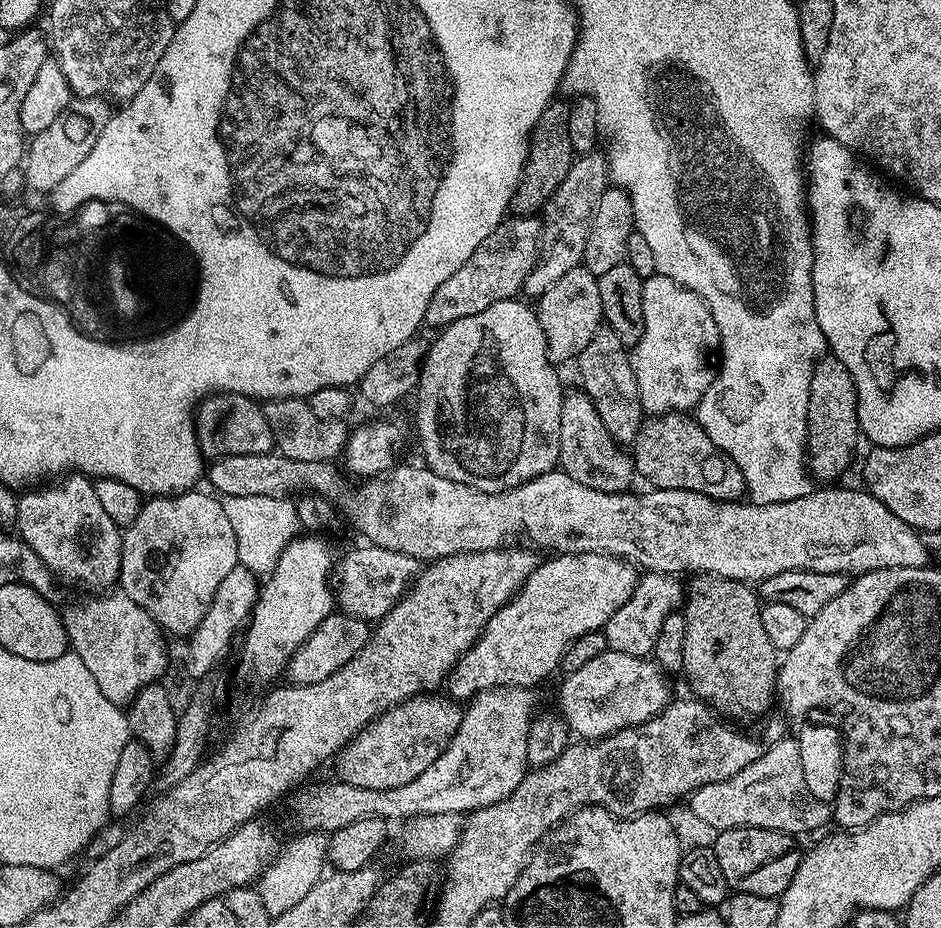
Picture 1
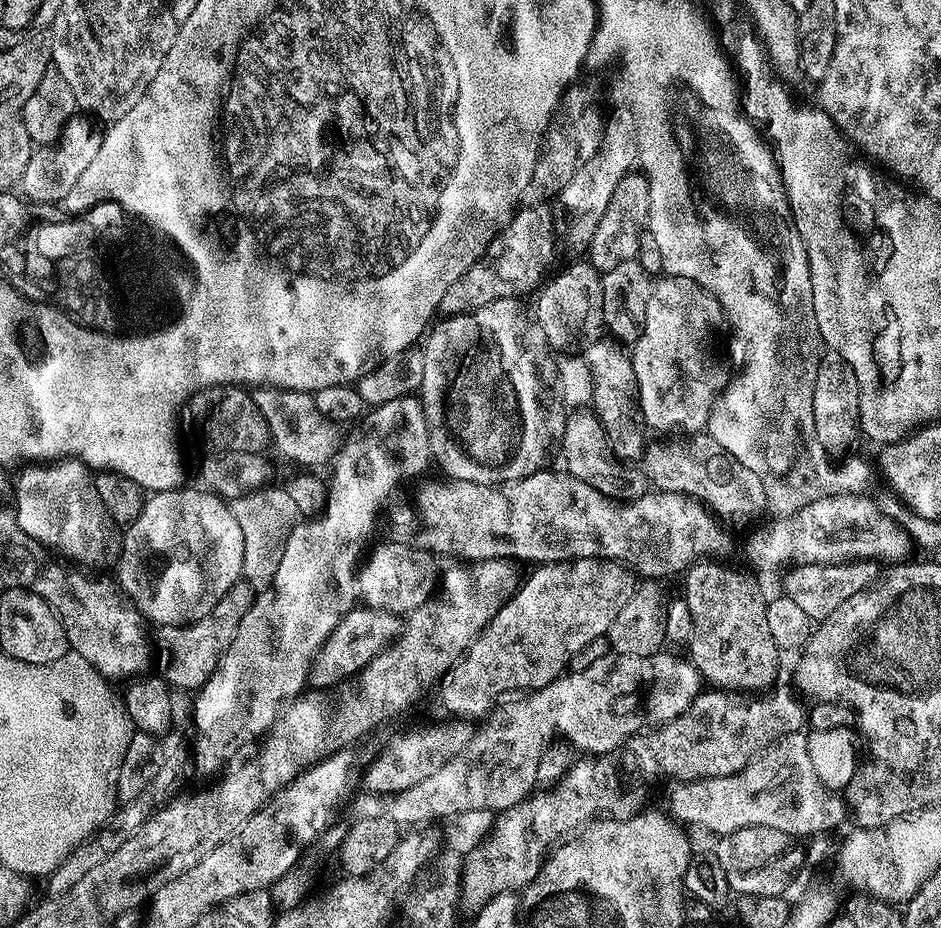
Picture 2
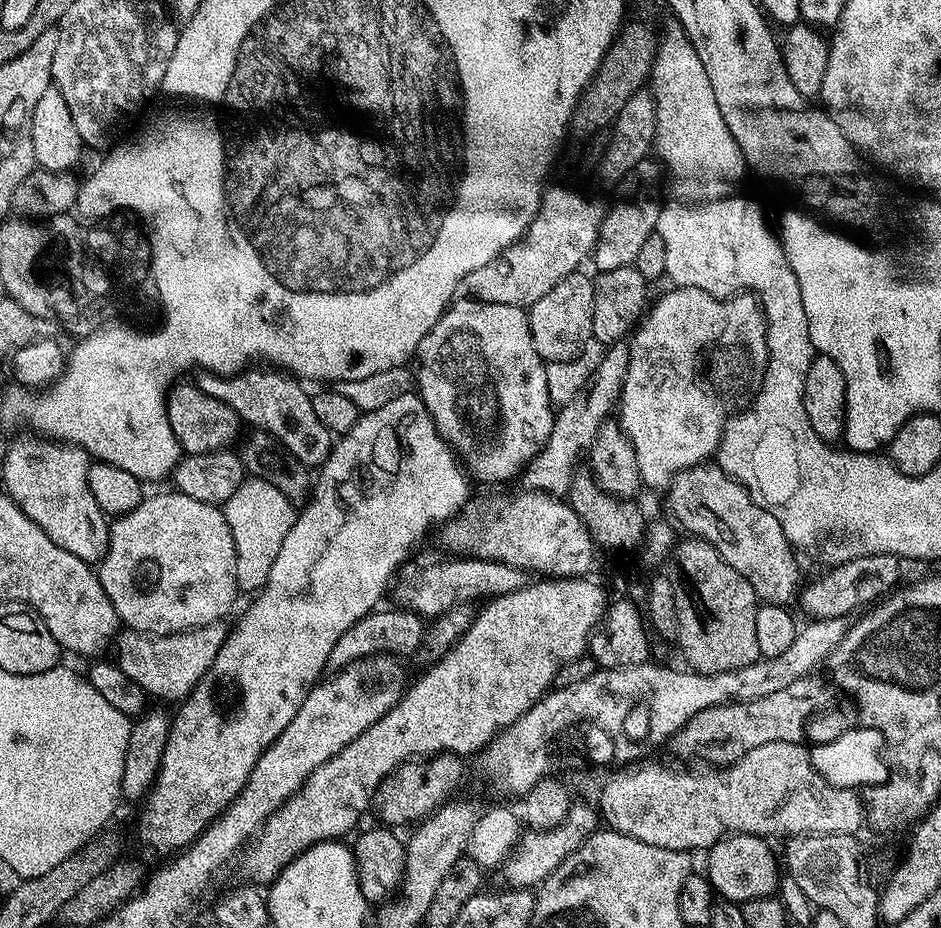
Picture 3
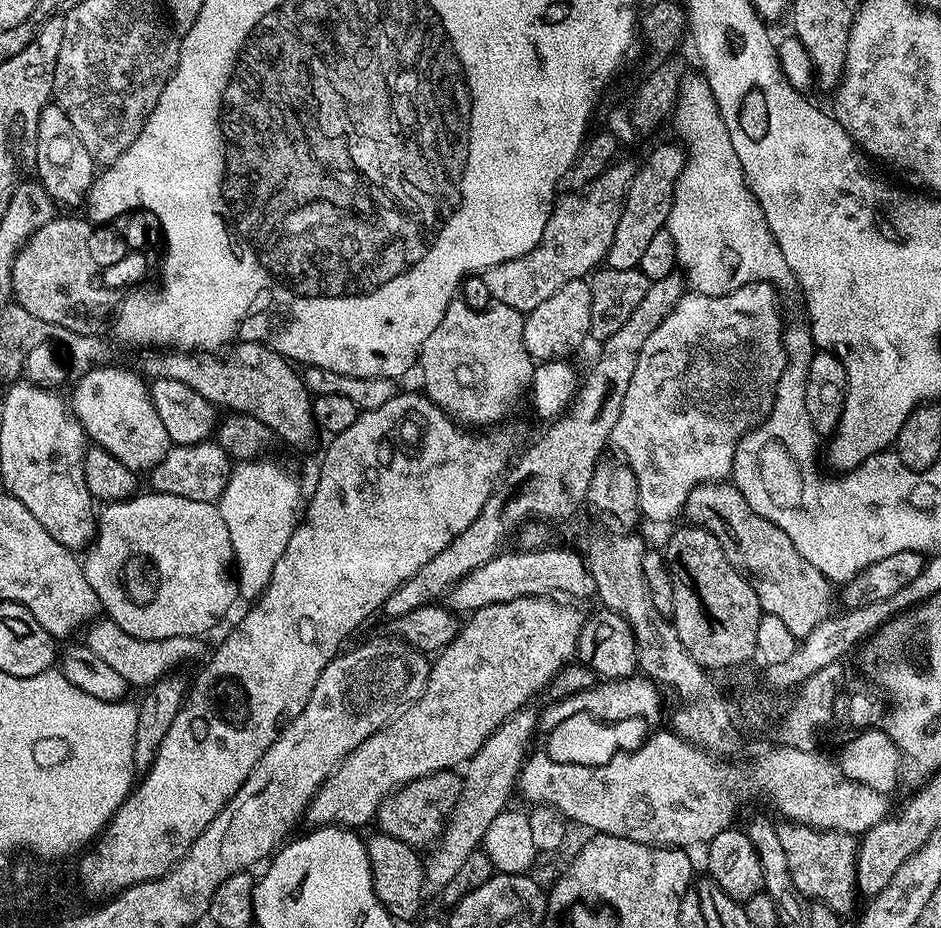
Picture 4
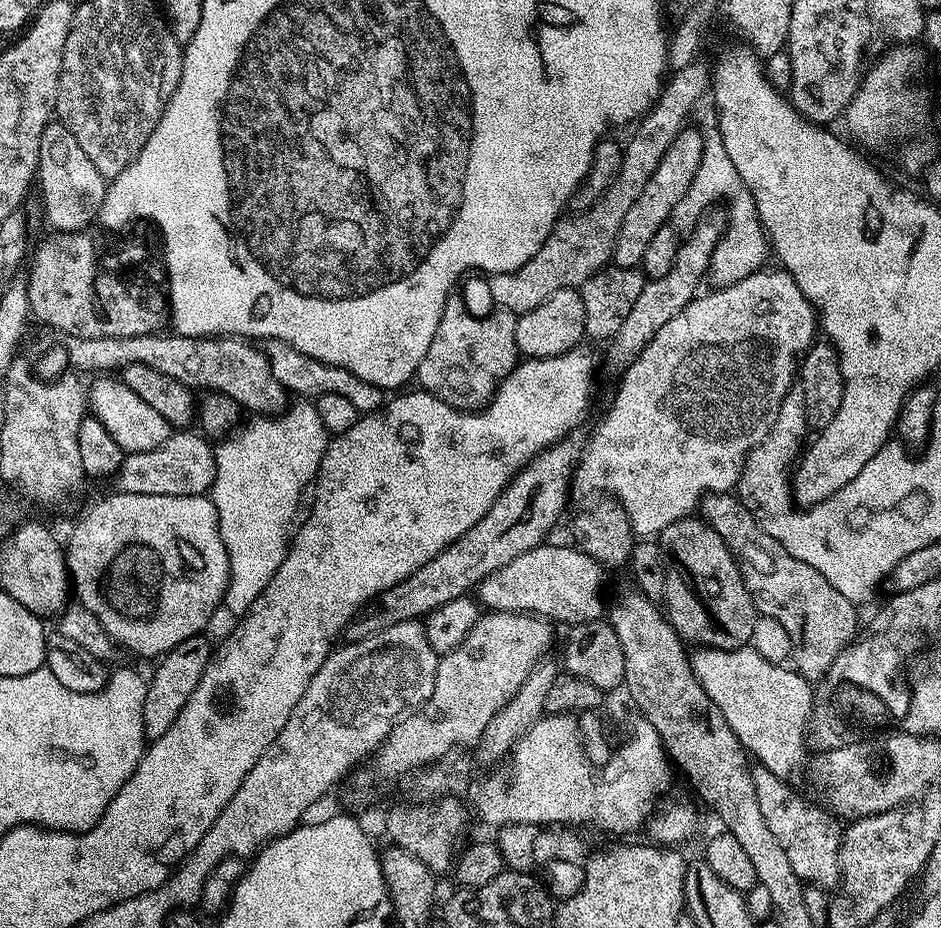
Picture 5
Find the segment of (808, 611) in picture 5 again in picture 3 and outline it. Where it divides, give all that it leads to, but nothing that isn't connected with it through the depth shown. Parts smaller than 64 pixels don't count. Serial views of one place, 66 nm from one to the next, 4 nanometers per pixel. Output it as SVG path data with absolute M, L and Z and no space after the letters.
M705 462L688 468L685 472L679 472L672 480L668 494L672 516L685 528L685 533L709 540L718 550L718 554L722 554L722 558L730 562L730 566L734 566L734 570L738 570L738 574L742 574L742 578L746 578L750 586L754 586L757 597L763 603L788 606L795 596L797 599L802 588L800 564L796 561L797 553L792 543L786 538L782 526L778 526L778 518L755 504L752 495L735 478L727 476L720 469L719 463Z

